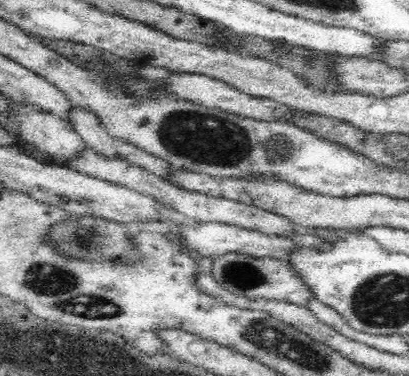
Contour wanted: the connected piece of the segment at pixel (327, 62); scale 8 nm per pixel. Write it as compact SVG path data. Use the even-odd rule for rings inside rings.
M263 40L269 44L269 50L261 53L261 57L301 77L309 88L325 92L355 92L355 89L348 89L340 81L341 74L337 74L339 54L281 40Z

